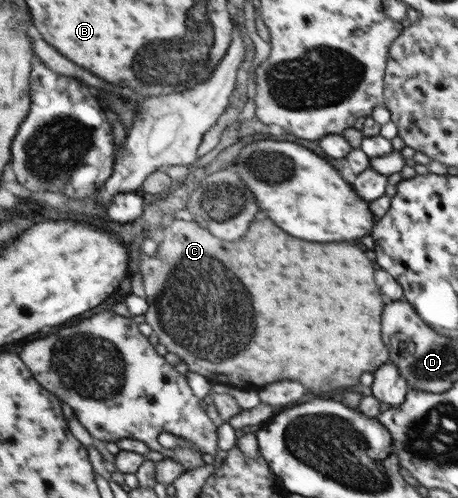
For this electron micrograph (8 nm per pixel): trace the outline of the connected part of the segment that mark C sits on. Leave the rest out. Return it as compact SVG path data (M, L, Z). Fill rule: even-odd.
M175 219L165 227L162 240L156 245L155 255L144 255L140 253L138 263L134 265L134 271L139 272L142 277L142 288L145 301L149 305L149 311L145 312L145 323L149 325L149 319L157 325L149 325L152 331L152 338L164 345L166 351L174 353L187 365L189 371L194 371L201 375L211 384L221 384L233 386L243 390L254 390L263 387L267 383L279 381L279 379L291 379L299 381L307 391L315 393L327 393L333 389L343 389L343 387L355 387L359 385L361 373L373 373L383 361L388 361L387 349L381 343L379 337L379 313L383 307L383 299L379 295L379 289L373 281L373 267L367 255L357 249L351 243L309 243L295 239L281 231L277 225L273 225L269 219L263 221L253 221L247 229L247 233L239 241L223 241L215 238L207 229L202 229L193 221L181 221Z

